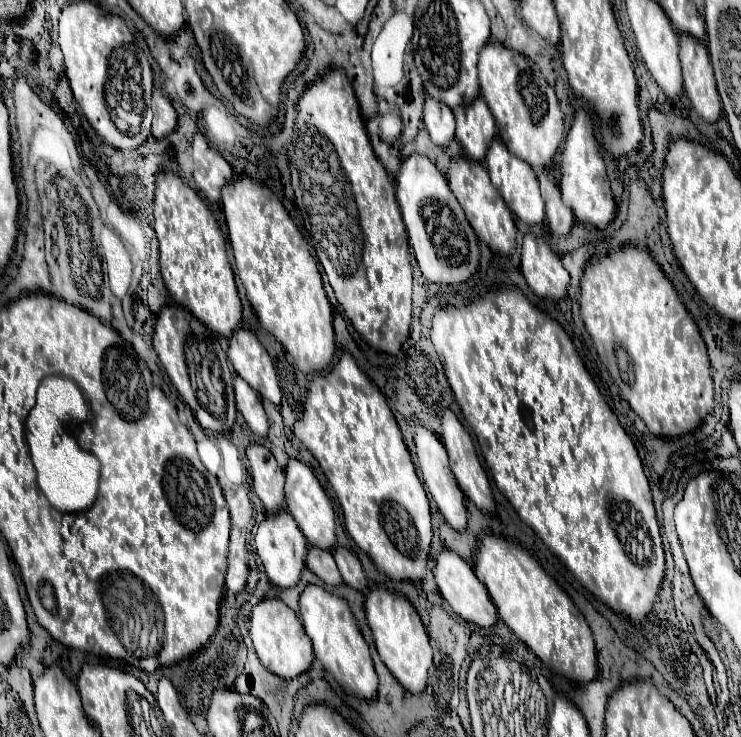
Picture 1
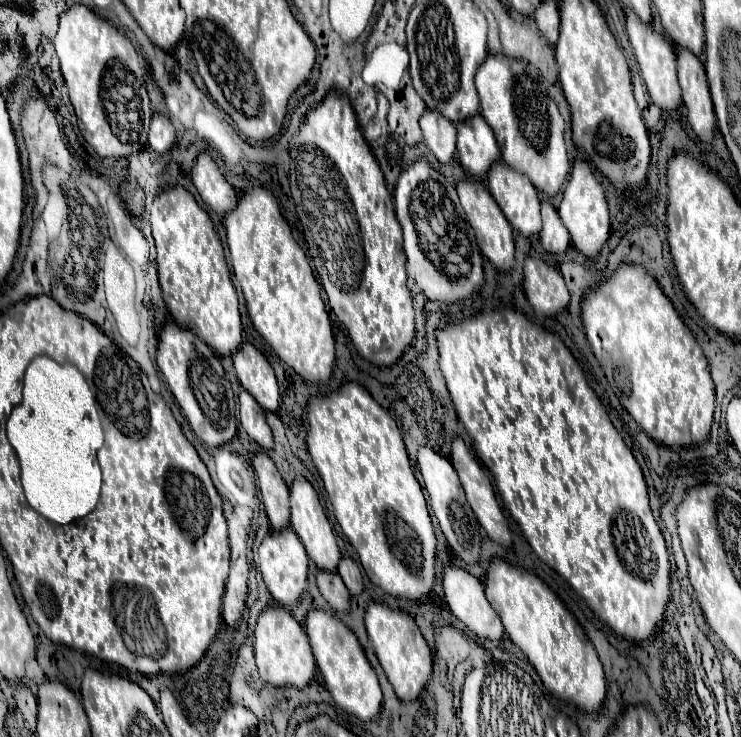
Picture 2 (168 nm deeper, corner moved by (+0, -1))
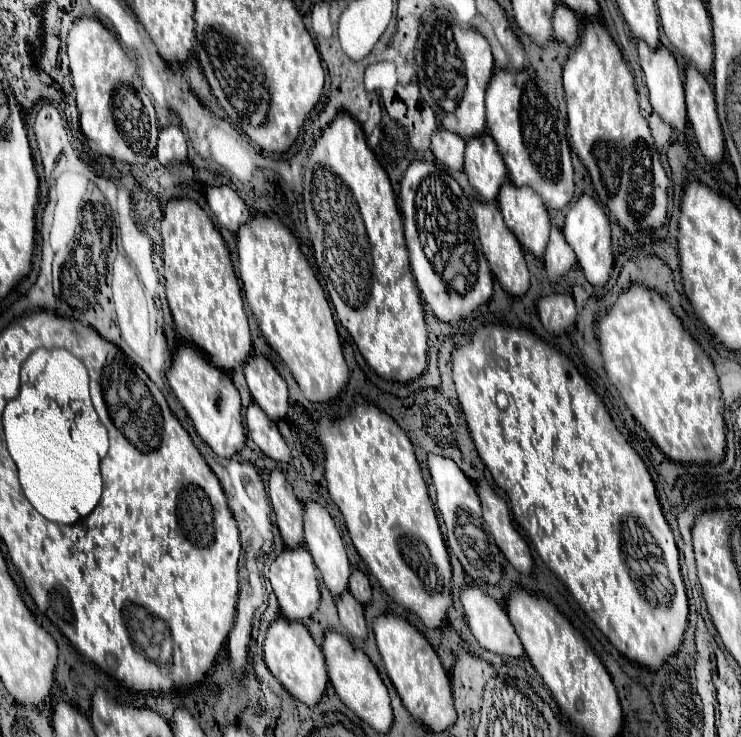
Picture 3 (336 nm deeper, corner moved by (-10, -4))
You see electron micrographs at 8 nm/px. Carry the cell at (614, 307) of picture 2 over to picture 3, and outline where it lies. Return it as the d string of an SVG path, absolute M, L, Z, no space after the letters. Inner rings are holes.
M631 285L613 307L599 319L597 337L609 381L619 389L625 405L657 447L671 459L683 463L719 463L725 453L725 423L721 415L719 379L709 355L685 331L669 303L651 287Z

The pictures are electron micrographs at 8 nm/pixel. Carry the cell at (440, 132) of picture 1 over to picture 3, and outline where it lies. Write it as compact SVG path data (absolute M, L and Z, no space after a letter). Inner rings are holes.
M439 127L435 131L435 135L431 137L433 155L437 157L437 161L443 167L447 167L451 171L463 169L463 147L465 147L465 139L443 127Z

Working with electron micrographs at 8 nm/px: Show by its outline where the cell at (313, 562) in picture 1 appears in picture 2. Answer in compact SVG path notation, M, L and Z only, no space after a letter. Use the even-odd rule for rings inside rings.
M317 572L317 586L323 594L323 598L329 602L329 606L335 612L347 612L349 610L349 590L345 588L341 576L337 572Z

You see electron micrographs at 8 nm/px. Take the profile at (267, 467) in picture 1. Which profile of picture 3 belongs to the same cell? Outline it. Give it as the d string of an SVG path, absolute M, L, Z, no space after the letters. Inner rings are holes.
M273 469L269 475L269 499L285 545L291 549L303 545L303 503L295 497L293 487L279 469Z

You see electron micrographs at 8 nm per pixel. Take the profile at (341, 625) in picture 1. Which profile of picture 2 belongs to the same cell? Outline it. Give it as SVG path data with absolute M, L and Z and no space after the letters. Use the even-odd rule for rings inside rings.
M311 610L305 620L305 630L313 648L313 656L317 662L317 668L325 680L327 690L331 692L335 704L361 718L361 720L375 720L381 712L381 688L377 682L377 676L373 668L369 666L365 652L357 640L357 636L341 624L333 614L325 610Z

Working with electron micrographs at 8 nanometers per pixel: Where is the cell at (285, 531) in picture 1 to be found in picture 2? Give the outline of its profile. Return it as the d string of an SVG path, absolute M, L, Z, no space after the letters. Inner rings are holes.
M285 528L281 532L269 532L267 538L261 542L257 556L263 582L267 584L273 600L279 606L297 604L307 590L307 570L309 570L309 558L305 556L305 548L301 548L301 540L297 540L297 534L291 528Z

